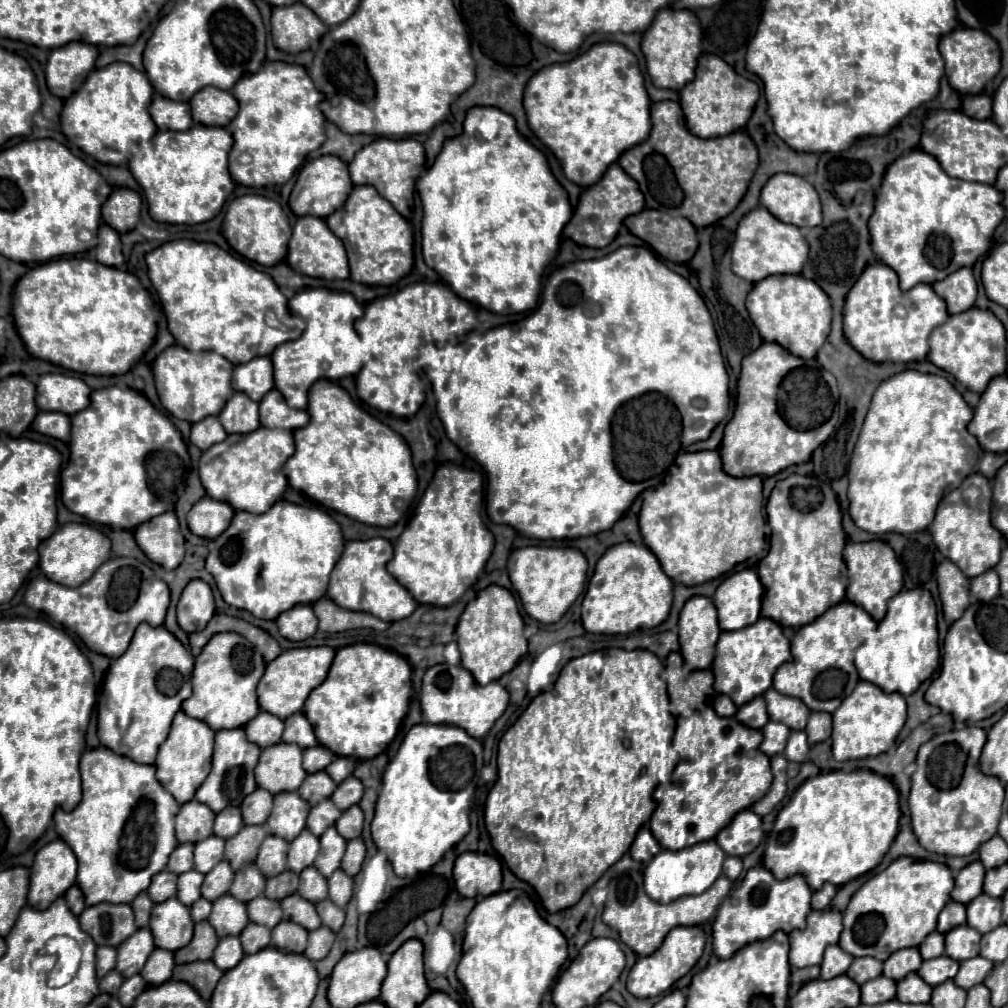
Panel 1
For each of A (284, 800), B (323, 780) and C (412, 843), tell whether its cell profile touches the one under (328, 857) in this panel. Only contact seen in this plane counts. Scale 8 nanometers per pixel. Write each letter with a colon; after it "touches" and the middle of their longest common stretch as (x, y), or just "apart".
A: apart
B: apart
C: apart

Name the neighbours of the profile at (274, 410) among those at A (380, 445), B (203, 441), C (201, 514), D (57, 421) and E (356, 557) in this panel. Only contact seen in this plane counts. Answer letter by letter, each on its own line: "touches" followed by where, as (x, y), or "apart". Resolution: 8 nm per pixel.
A: touches (305, 424)
B: apart
C: apart
D: apart
E: apart

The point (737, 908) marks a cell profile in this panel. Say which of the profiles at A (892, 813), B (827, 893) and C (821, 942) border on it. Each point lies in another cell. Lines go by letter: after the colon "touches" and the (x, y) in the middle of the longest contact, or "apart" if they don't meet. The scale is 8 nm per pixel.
A: touches (788, 877)
B: touches (810, 900)
C: touches (804, 927)

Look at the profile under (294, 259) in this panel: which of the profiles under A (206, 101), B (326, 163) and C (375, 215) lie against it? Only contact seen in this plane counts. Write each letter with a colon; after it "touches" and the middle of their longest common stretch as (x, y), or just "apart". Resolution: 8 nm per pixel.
A: apart
B: touches (312, 215)
C: touches (340, 242)

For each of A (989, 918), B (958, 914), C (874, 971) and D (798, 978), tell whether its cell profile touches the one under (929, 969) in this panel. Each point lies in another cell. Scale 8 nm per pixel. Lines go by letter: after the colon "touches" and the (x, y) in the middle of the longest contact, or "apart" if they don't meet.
A: apart
B: apart
C: apart
D: apart

